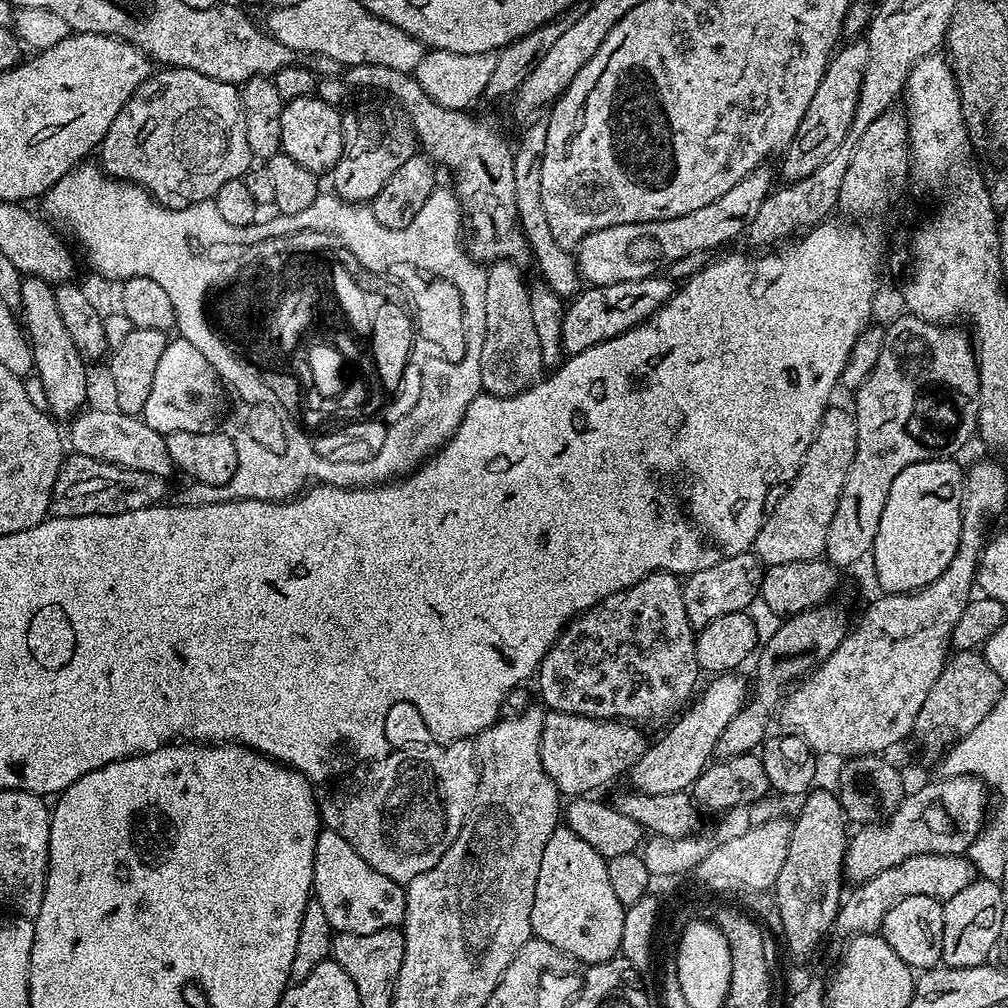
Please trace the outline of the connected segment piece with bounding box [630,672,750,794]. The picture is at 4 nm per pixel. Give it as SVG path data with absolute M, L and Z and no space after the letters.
M726 672L709 680L712 681L709 682L708 689L695 697L696 704L694 700L684 710L686 712L681 711L675 717L676 725L657 744L649 743L644 753L636 759L636 765L630 770L631 787L635 791L646 794L688 792L702 770L716 756L718 738L722 738L722 730L730 726L730 718L743 710L750 696L750 684L748 688L747 682L736 672Z

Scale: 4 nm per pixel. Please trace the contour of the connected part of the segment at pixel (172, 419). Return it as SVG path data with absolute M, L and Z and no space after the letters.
M183 338L169 339L158 370L154 370L154 386L150 386L150 398L146 398L142 418L146 426L158 430L164 437L175 432L209 431L220 408L220 387L220 377L197 347Z

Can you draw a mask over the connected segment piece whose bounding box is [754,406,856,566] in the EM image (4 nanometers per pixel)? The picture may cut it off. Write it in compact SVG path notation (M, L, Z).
M829 407L824 421L816 431L808 453L800 464L800 470L787 485L784 497L771 505L766 519L761 524L754 551L760 563L781 564L782 562L802 562L819 560L825 555L826 538L830 534L830 524L834 522L834 510L850 470L850 462L856 453L856 418L844 408Z

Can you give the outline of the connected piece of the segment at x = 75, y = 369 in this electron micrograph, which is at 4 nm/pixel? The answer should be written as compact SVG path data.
M24 276L18 320L26 333L26 339L32 351L34 376L40 379L40 384L44 387L43 403L57 421L67 421L89 403L89 365L78 354L70 333L66 331L66 325L62 323L55 287L37 276Z

